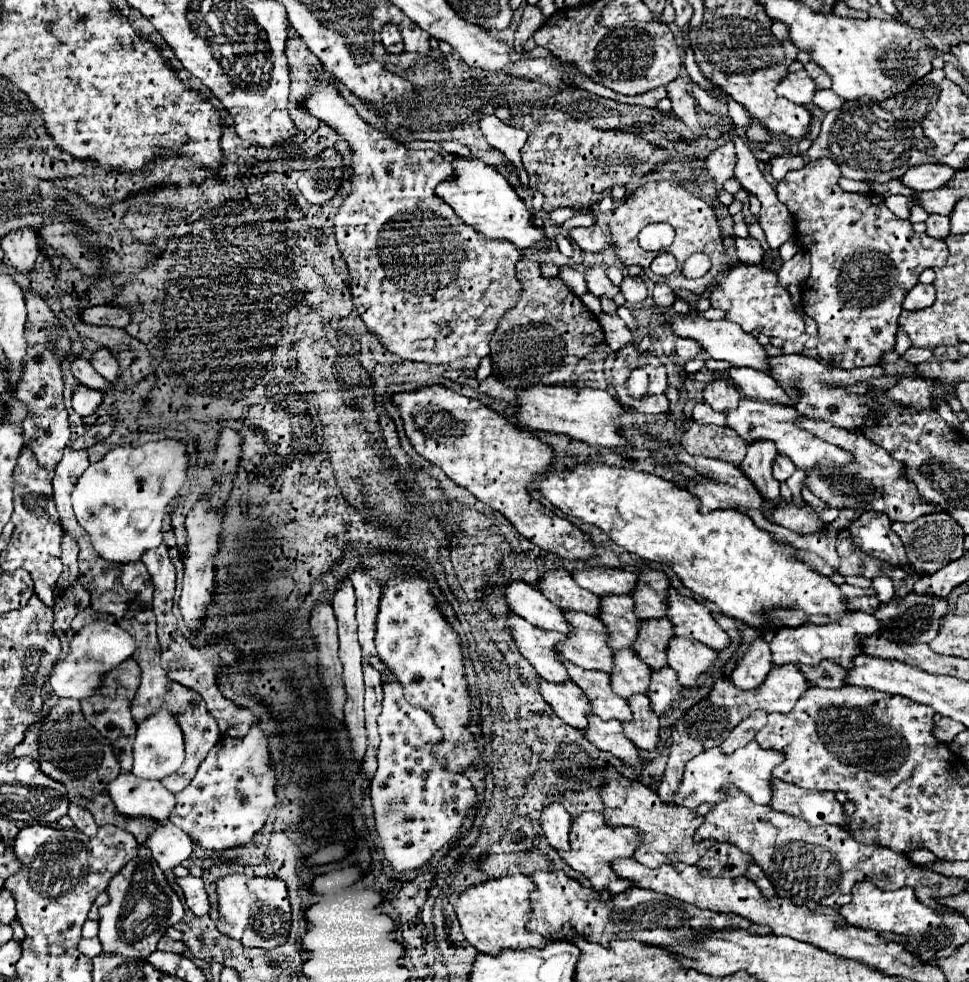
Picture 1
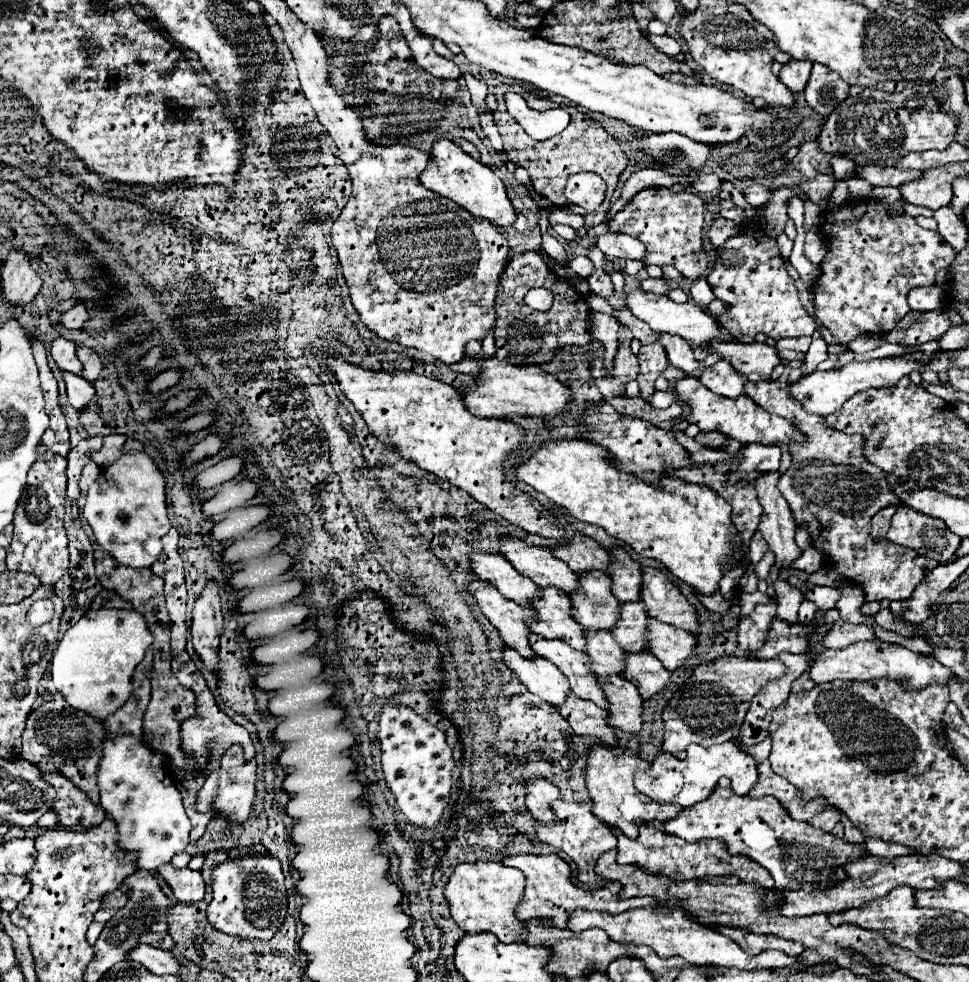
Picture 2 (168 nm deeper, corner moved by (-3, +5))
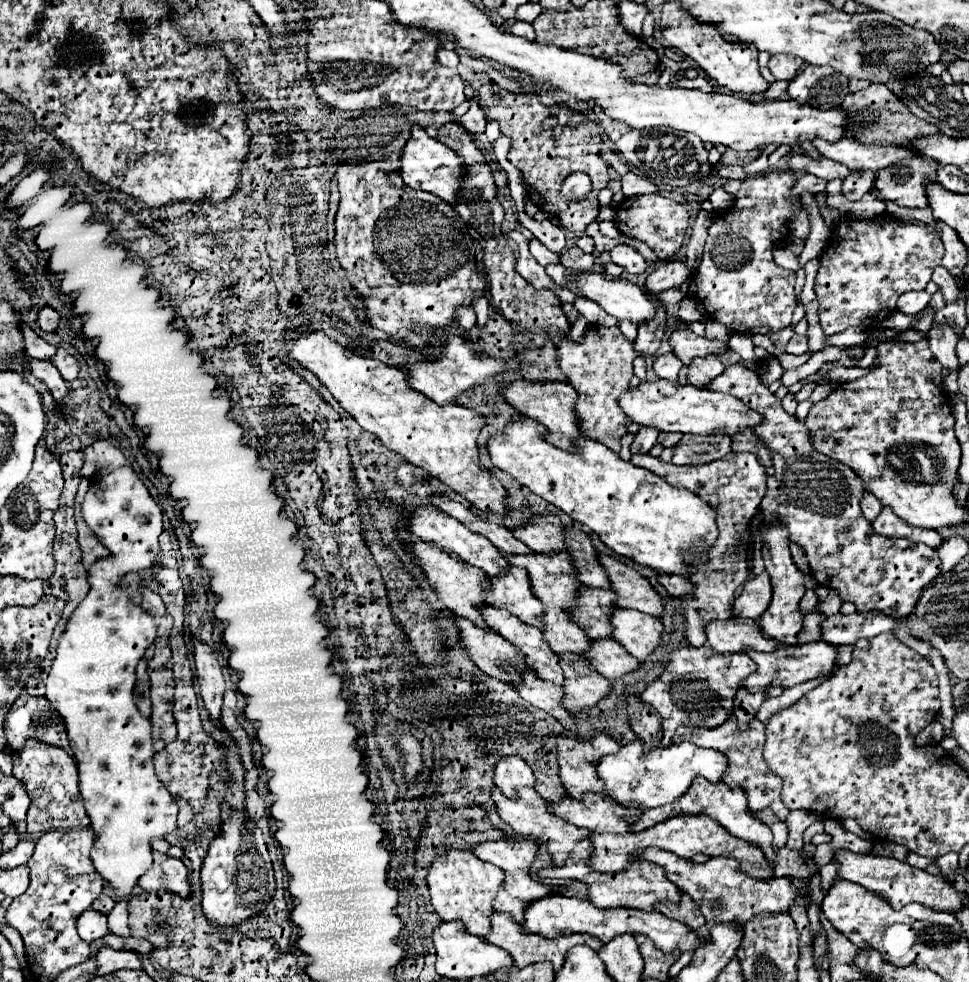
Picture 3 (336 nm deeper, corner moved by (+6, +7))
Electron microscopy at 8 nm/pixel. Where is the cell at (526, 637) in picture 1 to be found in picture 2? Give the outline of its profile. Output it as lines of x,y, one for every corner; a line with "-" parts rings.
472,578
468,588
474,594
474,598
476,598
480,610
484,612
484,616
492,622
492,626
500,632
502,640
508,646
512,646
518,654
524,654
526,658
540,658
528,646
530,630
526,626
526,620
536,618
536,614
532,614
532,610
520,608
520,604
504,598
494,586
490,586
484,580

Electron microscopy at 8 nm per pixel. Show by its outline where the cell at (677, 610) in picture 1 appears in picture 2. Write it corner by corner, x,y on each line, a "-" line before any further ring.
644,568
642,600
652,618
692,634
700,630
698,612
690,606
682,592
666,578
666,574
654,572
654,568

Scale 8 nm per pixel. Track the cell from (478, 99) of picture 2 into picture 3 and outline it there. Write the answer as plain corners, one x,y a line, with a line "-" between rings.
441,48
441,50
437,52
437,58
439,58
439,62
441,62
443,66
449,66
449,68
457,68
457,64
459,64
457,54
455,54
455,52
449,52
449,50
445,50
445,48

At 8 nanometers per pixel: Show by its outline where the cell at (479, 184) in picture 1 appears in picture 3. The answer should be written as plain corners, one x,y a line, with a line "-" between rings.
417,124
411,126
411,136
409,136
409,140
407,140
405,148
403,148
399,174
401,174
403,182
405,182
409,188
431,192
431,194
439,196
441,200
445,200
445,202
449,202
449,204
455,204
459,186
461,186
461,182
463,182
461,158
459,158
455,152
451,152
451,148
447,148
445,144
441,144
437,138
427,136
427,132
425,132
421,126
417,126

